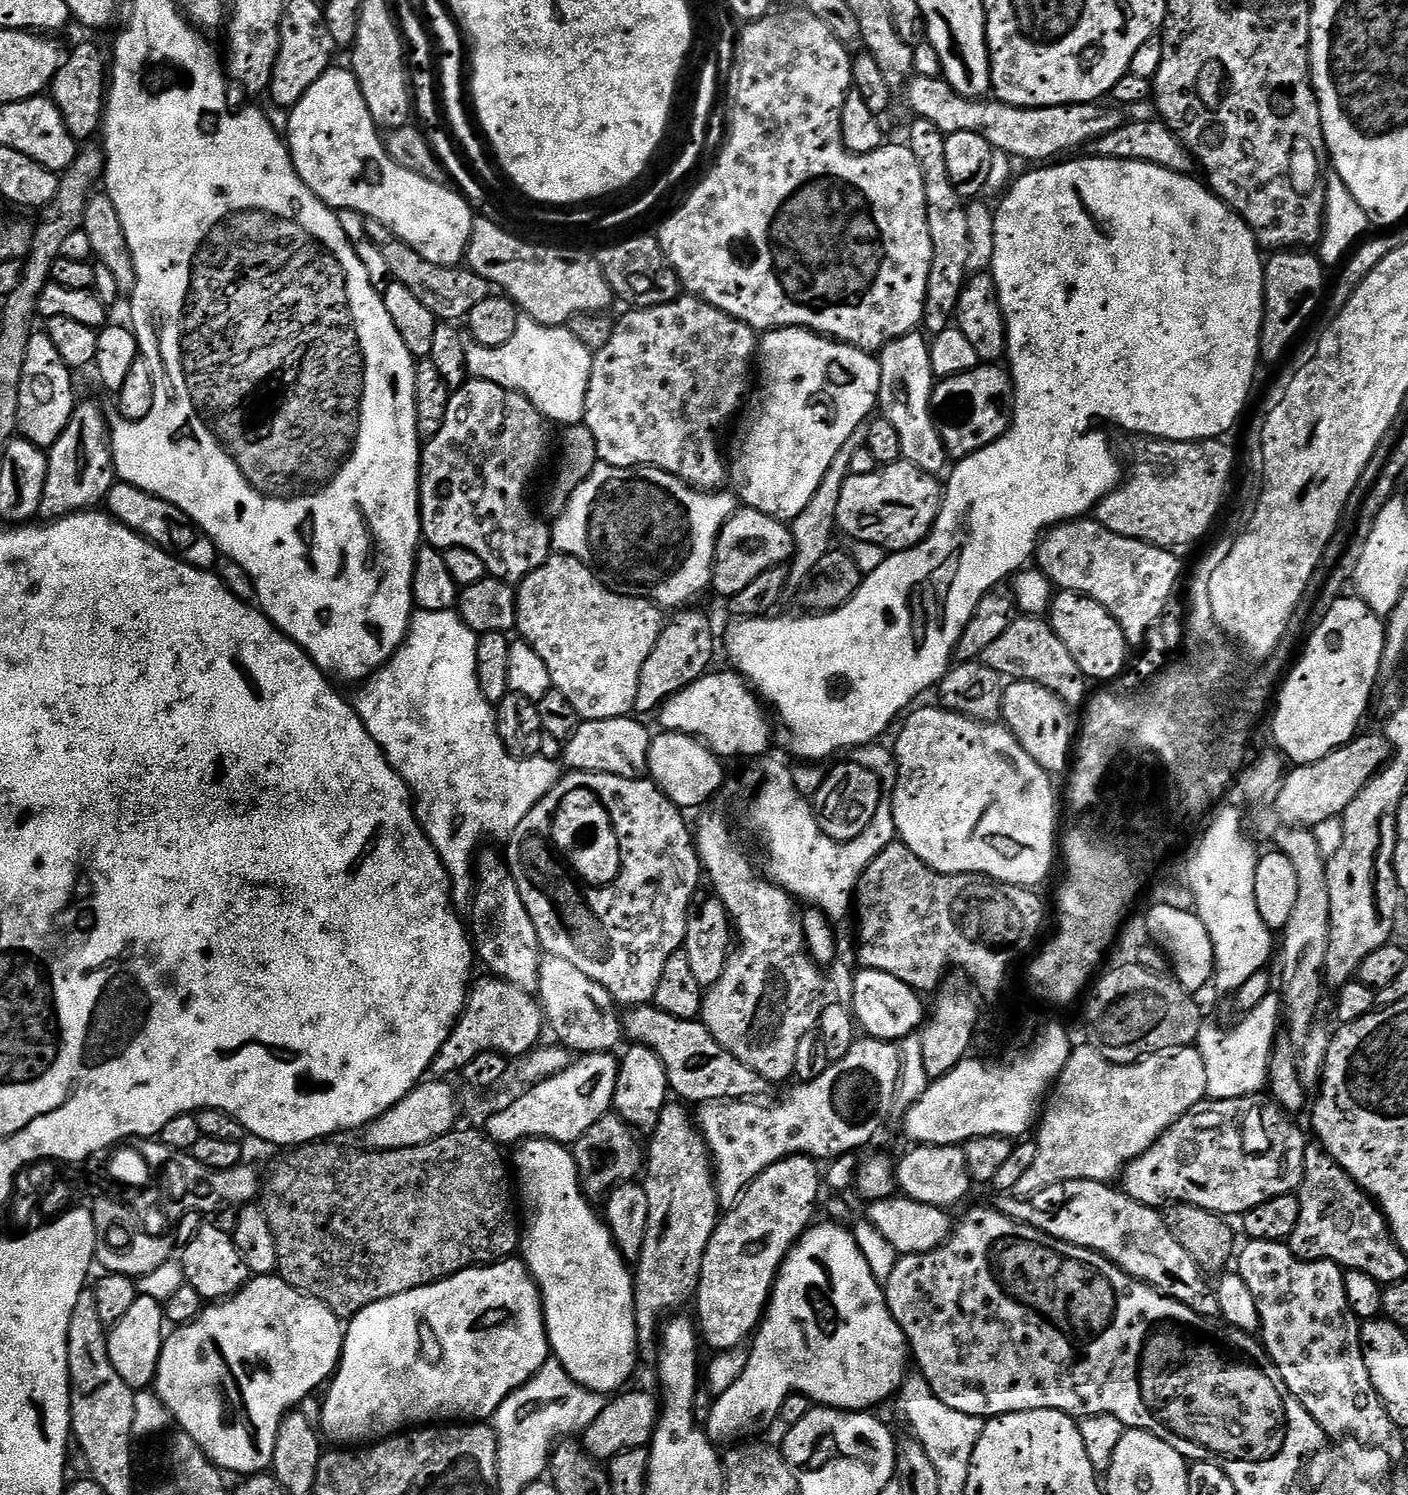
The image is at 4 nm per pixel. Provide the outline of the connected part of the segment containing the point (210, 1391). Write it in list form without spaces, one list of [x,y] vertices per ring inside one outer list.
[[[279,1275],[252,1276],[240,1291],[221,1299],[219,1302],[212,1302],[205,1306],[189,1324],[179,1325],[175,1330],[167,1333],[162,1354],[158,1362],[156,1371],[156,1382],[154,1391],[159,1396],[160,1401],[168,1407],[173,1421],[184,1431],[198,1442],[198,1446],[208,1459],[217,1468],[225,1473],[241,1472],[241,1477],[247,1478],[253,1474],[264,1474],[272,1467],[274,1458],[274,1446],[278,1442],[278,1426],[284,1421],[284,1417],[293,1411],[316,1387],[327,1385],[331,1381],[335,1371],[340,1366],[340,1354],[344,1351],[345,1325],[341,1317],[335,1316],[330,1309],[322,1302],[318,1302],[313,1296],[306,1296],[304,1293],[294,1290],[287,1282],[280,1279]]]

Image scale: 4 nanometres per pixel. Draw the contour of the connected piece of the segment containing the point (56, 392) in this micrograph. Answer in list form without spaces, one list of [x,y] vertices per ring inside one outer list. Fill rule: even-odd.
[[[33,331],[30,346],[26,346],[26,366],[22,366],[22,386],[18,390],[16,430],[23,439],[34,442],[39,448],[51,450],[54,442],[62,438],[78,403],[72,376],[73,369],[62,362],[62,354],[58,354],[58,346],[54,346],[47,331]]]

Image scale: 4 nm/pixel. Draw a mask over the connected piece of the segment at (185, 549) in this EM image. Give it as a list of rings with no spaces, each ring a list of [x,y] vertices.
[[[117,482],[112,485],[106,497],[106,511],[113,520],[125,524],[130,530],[137,532],[157,544],[165,552],[171,552],[173,556],[179,556],[187,564],[205,570],[215,569],[218,559],[218,549],[215,542],[178,506],[150,494],[133,484]]]

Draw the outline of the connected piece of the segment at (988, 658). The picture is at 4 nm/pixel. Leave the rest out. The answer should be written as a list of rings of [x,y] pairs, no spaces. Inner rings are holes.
[[[1017,615],[1006,630],[986,647],[982,662],[1009,681],[1029,680],[1038,686],[1046,686],[1046,690],[1058,694],[1058,698],[1062,698],[1062,702],[1072,710],[1079,709],[1090,696],[1088,677],[1078,670],[1078,662],[1070,658],[1070,650],[1062,646],[1062,638],[1054,634],[1047,619],[1038,616]]]

